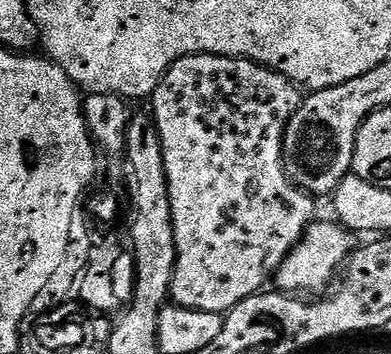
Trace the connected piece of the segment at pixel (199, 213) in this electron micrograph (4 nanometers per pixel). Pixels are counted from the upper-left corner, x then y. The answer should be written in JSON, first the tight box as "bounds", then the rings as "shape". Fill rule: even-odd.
{"bounds":[150,54,317,316],"shape":[[[191,54],[179,58],[164,73],[164,78],[156,86],[156,91],[150,95],[150,103],[152,102],[150,113],[156,119],[156,127],[162,140],[162,152],[166,160],[166,180],[170,188],[170,208],[174,212],[174,244],[178,248],[178,260],[174,268],[170,298],[175,305],[187,310],[223,316],[251,294],[261,293],[267,287],[264,285],[275,279],[276,269],[284,263],[288,253],[300,243],[300,239],[304,237],[317,217],[317,199],[307,190],[301,190],[299,186],[292,183],[292,179],[284,170],[284,133],[294,112],[298,112],[301,101],[301,87],[269,66],[252,62],[249,58],[231,58],[217,54]]]}

